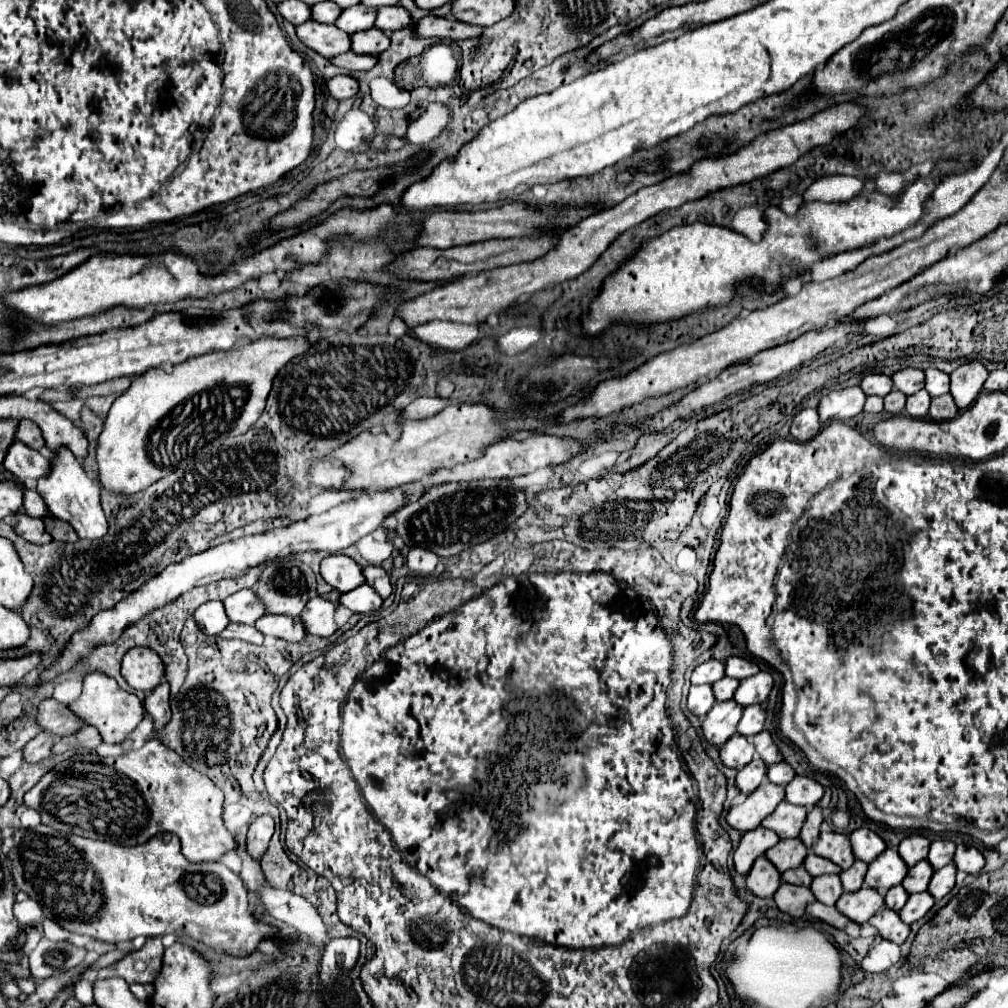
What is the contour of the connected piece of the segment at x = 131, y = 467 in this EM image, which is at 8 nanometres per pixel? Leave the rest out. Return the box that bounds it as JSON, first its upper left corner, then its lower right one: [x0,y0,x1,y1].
[96,337,320,493]

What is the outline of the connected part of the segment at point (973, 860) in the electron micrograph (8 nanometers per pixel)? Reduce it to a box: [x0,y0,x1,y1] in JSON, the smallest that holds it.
[954,845,984,873]

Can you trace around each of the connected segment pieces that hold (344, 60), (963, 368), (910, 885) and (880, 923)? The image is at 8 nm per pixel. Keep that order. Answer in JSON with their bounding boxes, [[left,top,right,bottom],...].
[[330,51,378,71],[950,361,988,409],[902,859,934,893],[868,907,910,943]]

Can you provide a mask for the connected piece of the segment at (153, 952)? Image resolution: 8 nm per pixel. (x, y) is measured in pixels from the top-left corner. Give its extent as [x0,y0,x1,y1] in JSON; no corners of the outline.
[98,939,164,985]

